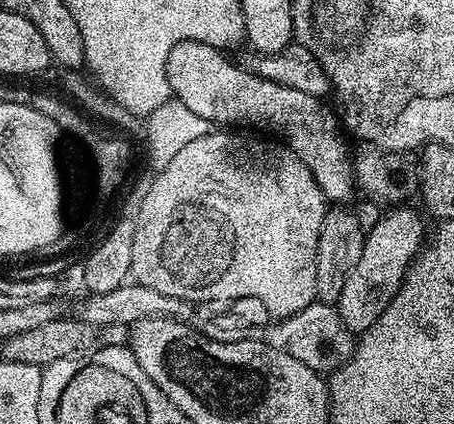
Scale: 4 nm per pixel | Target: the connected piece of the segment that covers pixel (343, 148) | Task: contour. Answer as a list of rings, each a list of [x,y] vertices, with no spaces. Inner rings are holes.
[[[183,40],[177,44],[174,45],[170,49],[170,53],[167,56],[166,59],[166,79],[167,79],[167,86],[168,90],[172,93],[172,96],[178,100],[180,100],[183,105],[186,105],[186,107],[189,108],[192,112],[196,113],[197,115],[200,115],[200,117],[203,117],[203,119],[207,119],[211,121],[214,125],[221,125],[221,123],[225,123],[227,127],[231,127],[234,125],[231,125],[233,123],[239,123],[241,127],[247,127],[243,125],[251,125],[253,127],[257,127],[259,129],[267,129],[269,132],[268,134],[274,135],[276,138],[279,138],[286,146],[287,148],[293,150],[293,152],[297,155],[299,159],[307,167],[309,167],[310,173],[313,175],[313,177],[317,181],[317,185],[321,187],[321,191],[323,193],[323,197],[331,203],[345,203],[353,193],[355,193],[355,184],[354,184],[354,173],[352,171],[352,154],[350,146],[346,145],[343,137],[344,134],[340,131],[341,123],[338,119],[338,116],[336,115],[336,112],[328,105],[328,107],[325,105],[327,104],[322,98],[311,96],[305,93],[305,91],[298,91],[296,88],[293,87],[285,87],[284,84],[275,83],[272,80],[265,79],[263,76],[259,75],[258,72],[255,72],[254,70],[247,71],[241,67],[239,67],[237,64],[233,63],[231,60],[227,59],[225,57],[225,53],[216,48],[213,45],[205,44],[203,41],[197,41],[197,40]]]

